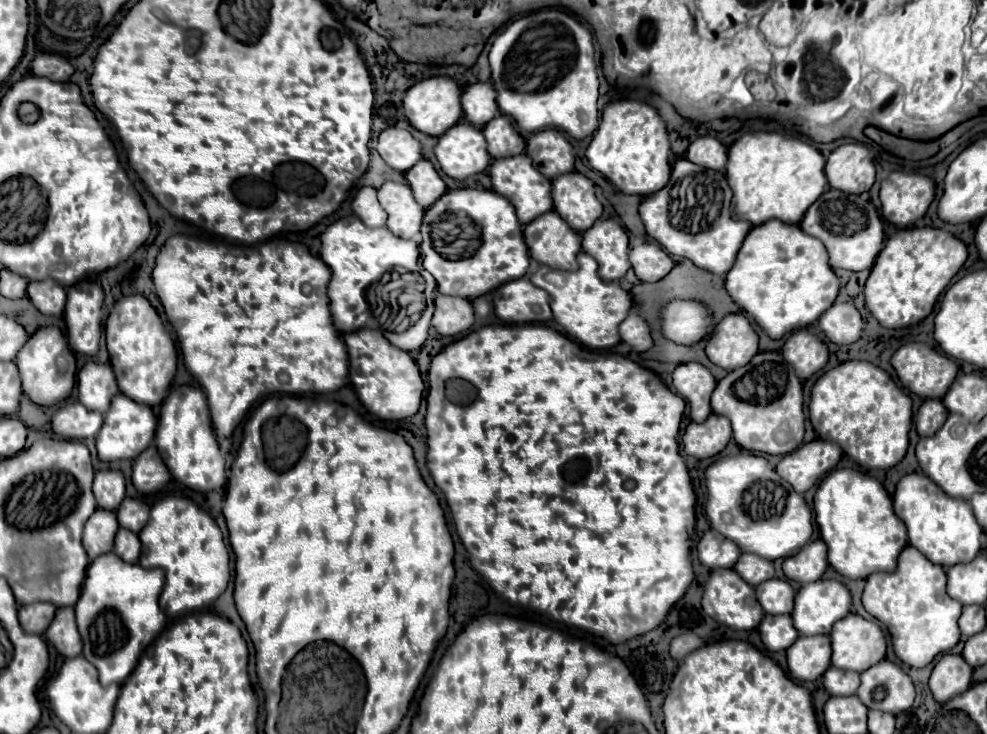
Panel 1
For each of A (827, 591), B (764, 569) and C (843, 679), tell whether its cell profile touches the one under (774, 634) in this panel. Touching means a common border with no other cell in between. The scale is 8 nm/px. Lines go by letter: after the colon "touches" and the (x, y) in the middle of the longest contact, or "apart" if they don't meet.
A: touches (794, 626)
B: apart
C: apart

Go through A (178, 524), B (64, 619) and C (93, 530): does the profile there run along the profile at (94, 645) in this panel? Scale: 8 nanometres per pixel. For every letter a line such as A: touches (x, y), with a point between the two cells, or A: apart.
A: touches (161, 589)
B: touches (78, 630)
C: touches (101, 555)

